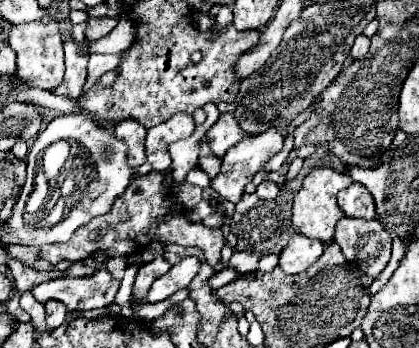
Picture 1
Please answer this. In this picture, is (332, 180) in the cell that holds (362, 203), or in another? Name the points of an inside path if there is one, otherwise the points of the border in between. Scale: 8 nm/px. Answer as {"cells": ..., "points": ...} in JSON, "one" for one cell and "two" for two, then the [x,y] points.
{"cells":"two","points":[[345,215],[338,204],[337,195],[340,190],[349,188],[353,182]]}

